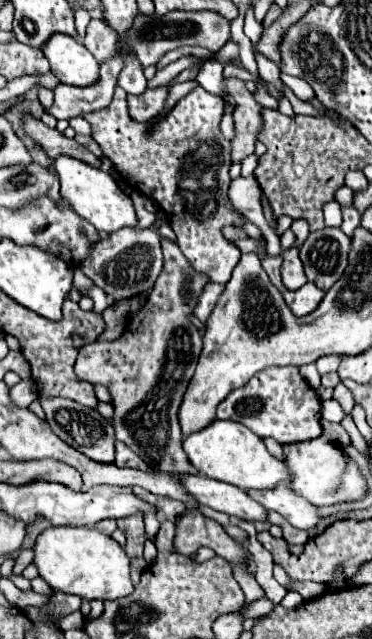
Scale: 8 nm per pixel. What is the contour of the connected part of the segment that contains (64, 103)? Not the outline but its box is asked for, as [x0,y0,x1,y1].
[45,54,125,120]

